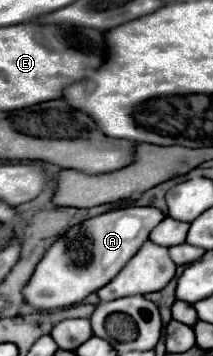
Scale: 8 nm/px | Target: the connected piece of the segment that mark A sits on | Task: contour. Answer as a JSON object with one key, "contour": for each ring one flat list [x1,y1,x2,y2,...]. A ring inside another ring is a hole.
{"contour":[[122,207,104,215,92,217,68,229,38,263,32,279,24,287,24,299,36,309,62,309,80,303,90,293,110,283,118,271,138,253,148,241,150,231,166,215,156,207],[90,249,90,259,88,257]]}

